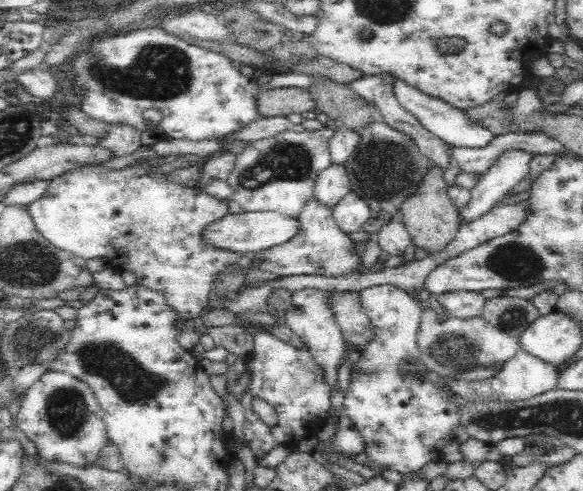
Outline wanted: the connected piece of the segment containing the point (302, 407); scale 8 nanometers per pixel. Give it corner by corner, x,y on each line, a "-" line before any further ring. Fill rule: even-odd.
266,331
255,332
253,341
253,352
244,357
250,379
239,401
245,409
245,442
258,460
271,452
275,446
284,444
292,449
299,440
315,436
330,412
331,390
324,385
320,368
313,363
311,354
303,347
297,348
293,344
287,344
-
252,396
263,398
277,411
279,420
273,426
264,424
253,412

